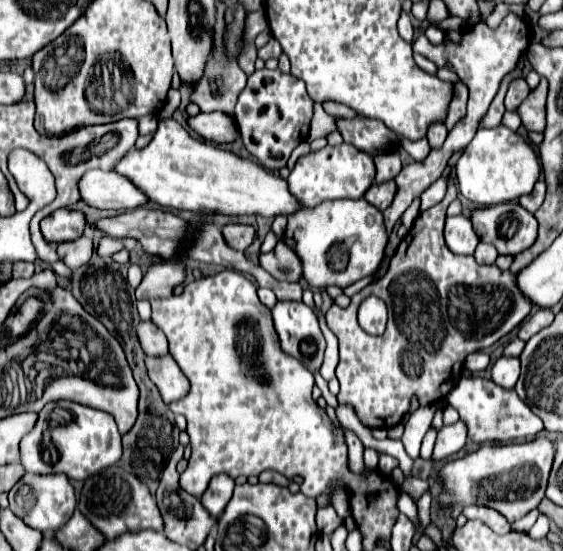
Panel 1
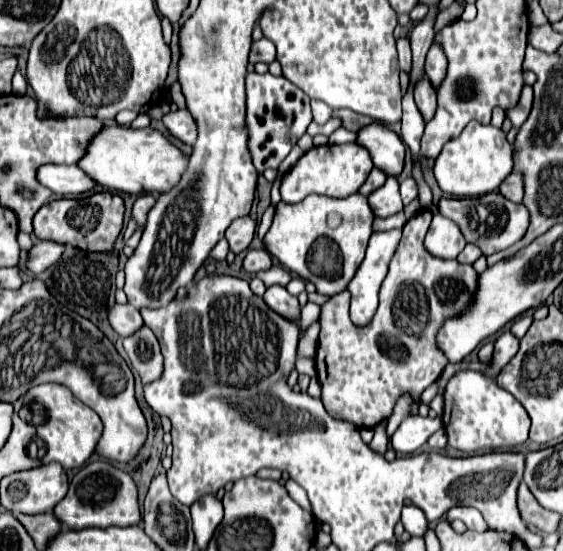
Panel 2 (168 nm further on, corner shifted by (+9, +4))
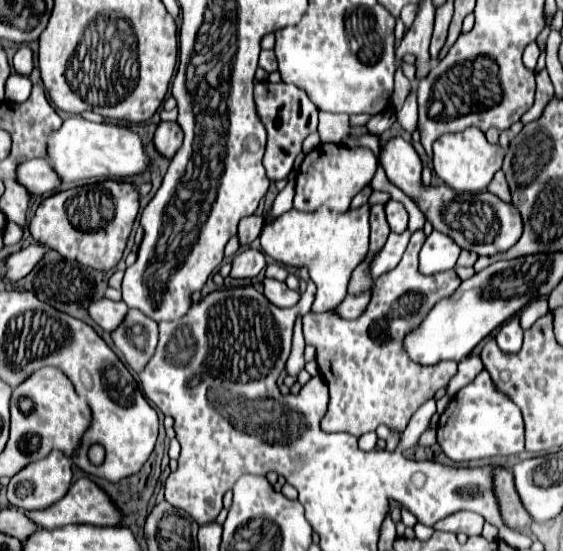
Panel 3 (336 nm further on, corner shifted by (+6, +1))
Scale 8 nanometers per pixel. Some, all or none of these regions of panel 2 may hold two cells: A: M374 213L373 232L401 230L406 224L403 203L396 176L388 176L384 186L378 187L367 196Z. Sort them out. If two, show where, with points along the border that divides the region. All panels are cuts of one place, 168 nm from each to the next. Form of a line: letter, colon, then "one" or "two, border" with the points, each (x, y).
A: two, border (402, 210), (385, 218), (375, 217)

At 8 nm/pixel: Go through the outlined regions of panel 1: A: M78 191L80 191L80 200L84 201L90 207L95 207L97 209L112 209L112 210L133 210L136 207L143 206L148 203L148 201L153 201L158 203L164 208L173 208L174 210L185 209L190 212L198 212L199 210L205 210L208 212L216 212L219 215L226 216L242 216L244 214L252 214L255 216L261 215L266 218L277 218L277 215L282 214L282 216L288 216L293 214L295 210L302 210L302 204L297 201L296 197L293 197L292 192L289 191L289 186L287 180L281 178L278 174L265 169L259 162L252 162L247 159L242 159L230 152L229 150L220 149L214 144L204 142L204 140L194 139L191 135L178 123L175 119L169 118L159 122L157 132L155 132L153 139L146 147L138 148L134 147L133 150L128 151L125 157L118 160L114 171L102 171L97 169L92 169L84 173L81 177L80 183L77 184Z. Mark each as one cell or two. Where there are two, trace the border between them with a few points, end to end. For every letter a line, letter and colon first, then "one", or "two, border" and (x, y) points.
A: two, border (114, 171), (124, 175), (148, 200)

